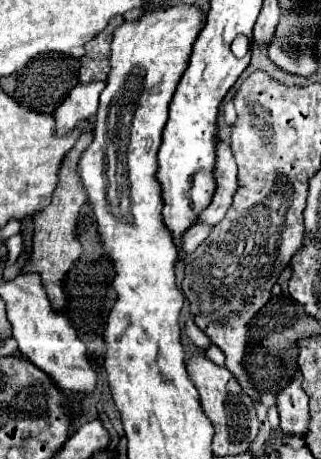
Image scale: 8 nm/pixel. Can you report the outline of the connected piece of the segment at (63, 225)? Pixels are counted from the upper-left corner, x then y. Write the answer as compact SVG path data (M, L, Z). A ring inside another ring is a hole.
M84 133L80 135L80 139L76 141L76 145L70 149L70 153L64 157L62 161L62 169L60 169L60 181L58 187L54 191L52 203L34 215L34 243L32 243L32 253L28 263L22 267L22 273L38 273L42 279L42 285L48 293L50 305L54 311L62 311L64 303L66 303L66 295L62 291L62 279L68 273L70 265L76 261L76 257L80 255L80 241L76 239L76 219L80 213L80 207L86 203L86 189L78 177L78 161L80 155L84 153L84 149L92 143L92 135Z

